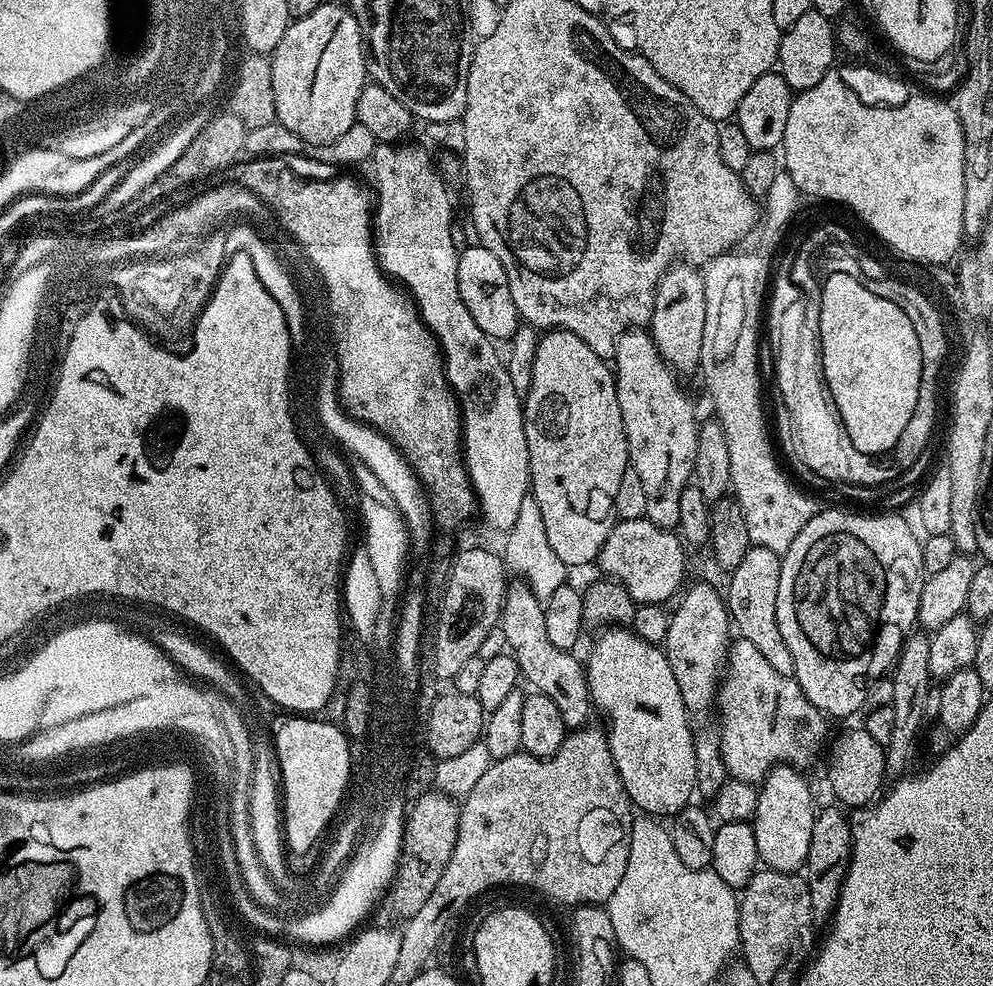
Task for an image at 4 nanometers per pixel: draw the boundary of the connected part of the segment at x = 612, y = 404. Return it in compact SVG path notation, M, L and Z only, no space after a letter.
M563 330L545 331L536 342L530 390L522 403L526 446L530 454L530 496L538 502L538 510L542 510L542 523L546 525L546 542L550 542L550 550L554 550L569 569L576 570L599 557L610 530L617 524L614 497L618 495L622 474L626 474L630 467L622 406L618 406L613 369L605 357L594 354L594 350L582 342L578 334Z

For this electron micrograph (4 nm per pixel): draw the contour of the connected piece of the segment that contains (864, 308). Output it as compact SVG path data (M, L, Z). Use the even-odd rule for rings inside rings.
M832 273L824 281L824 364L828 364L832 391L836 392L841 409L845 411L847 426L856 430L856 436L868 444L870 450L888 448L888 444L899 436L900 428L906 427L909 421L907 411L916 401L916 376L920 376L922 363L918 334L914 334L910 318L906 318L894 302L878 298L863 279L856 279L848 273Z

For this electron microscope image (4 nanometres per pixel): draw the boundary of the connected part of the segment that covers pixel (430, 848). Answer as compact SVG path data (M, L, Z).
M429 790L411 801L406 812L400 857L396 863L396 873L386 893L388 908L400 922L409 920L418 910L422 910L426 898L434 894L450 854L454 854L454 842L458 838L460 804L452 796L441 790Z

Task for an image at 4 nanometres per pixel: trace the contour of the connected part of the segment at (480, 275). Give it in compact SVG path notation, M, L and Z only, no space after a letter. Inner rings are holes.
M482 246L475 247L465 252L463 249L458 255L458 294L462 302L466 302L470 318L478 322L478 330L482 330L493 342L511 341L522 321L510 295L510 278L506 278L506 270L502 270L502 262L498 262L496 255Z

